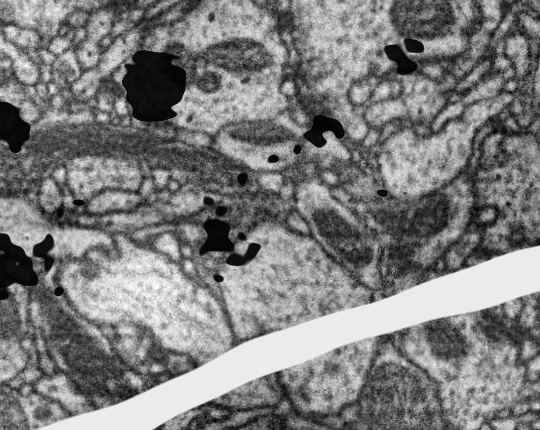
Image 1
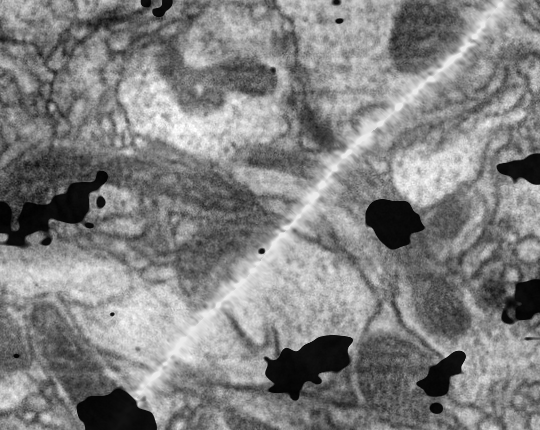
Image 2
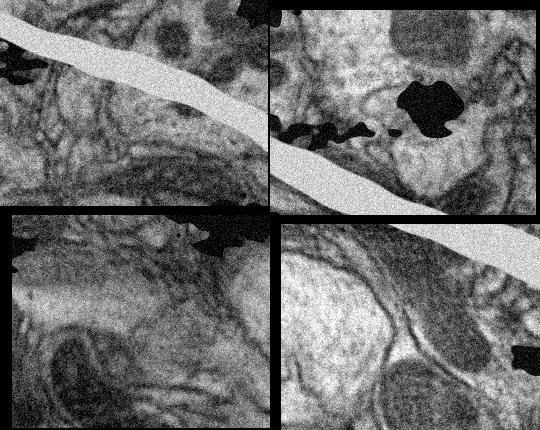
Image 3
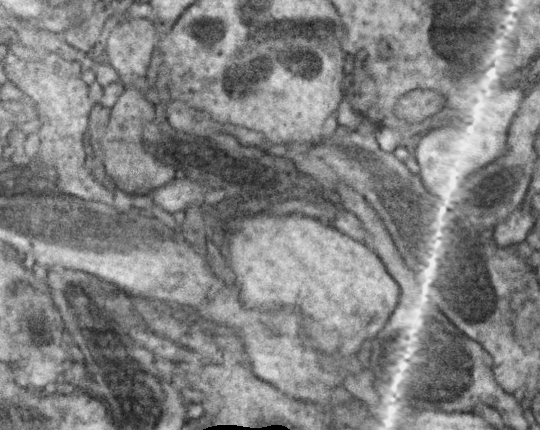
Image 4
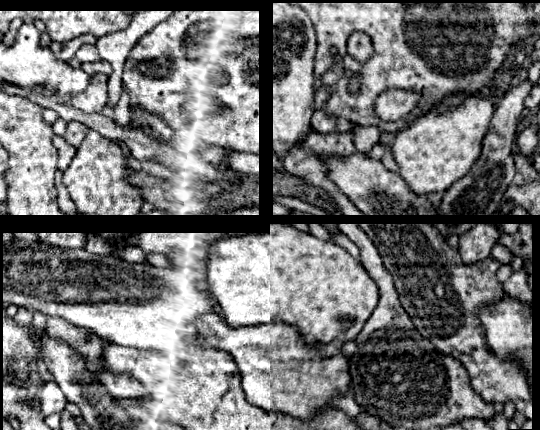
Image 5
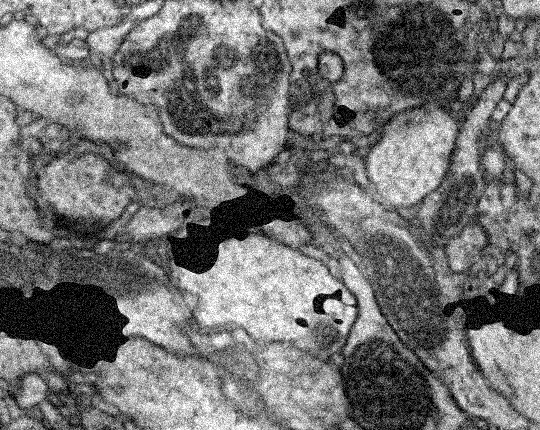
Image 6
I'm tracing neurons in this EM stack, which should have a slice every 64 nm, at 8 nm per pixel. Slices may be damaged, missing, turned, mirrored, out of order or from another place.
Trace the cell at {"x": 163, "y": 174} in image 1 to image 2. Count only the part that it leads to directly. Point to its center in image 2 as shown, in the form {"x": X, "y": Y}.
{"x": 161, "y": 215}

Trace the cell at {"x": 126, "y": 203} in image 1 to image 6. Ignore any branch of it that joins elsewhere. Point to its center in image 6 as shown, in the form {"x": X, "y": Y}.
{"x": 152, "y": 223}

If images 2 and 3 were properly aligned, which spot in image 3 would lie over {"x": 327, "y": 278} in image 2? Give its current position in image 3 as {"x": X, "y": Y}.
{"x": 343, "y": 300}

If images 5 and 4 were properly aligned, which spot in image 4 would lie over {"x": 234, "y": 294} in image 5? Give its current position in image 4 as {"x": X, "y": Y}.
{"x": 244, "y": 271}

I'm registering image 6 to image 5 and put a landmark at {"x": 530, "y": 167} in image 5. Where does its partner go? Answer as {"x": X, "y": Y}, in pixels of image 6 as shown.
{"x": 500, "y": 182}

